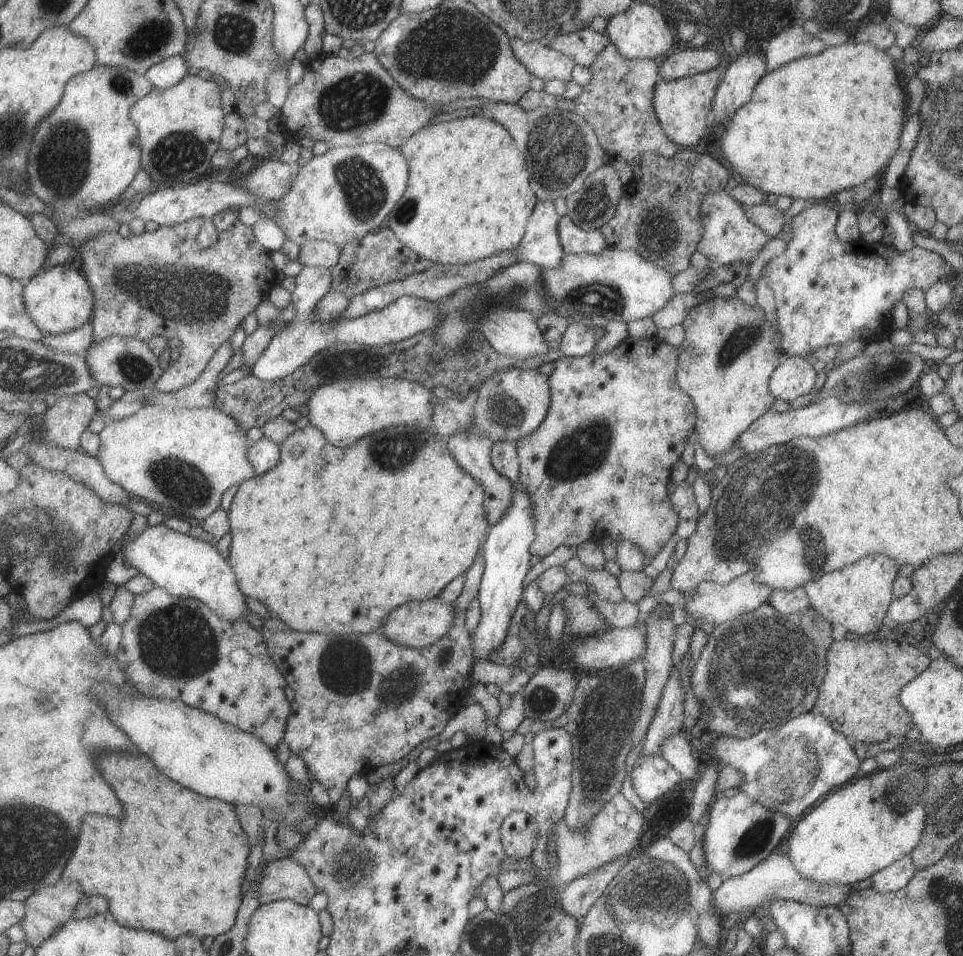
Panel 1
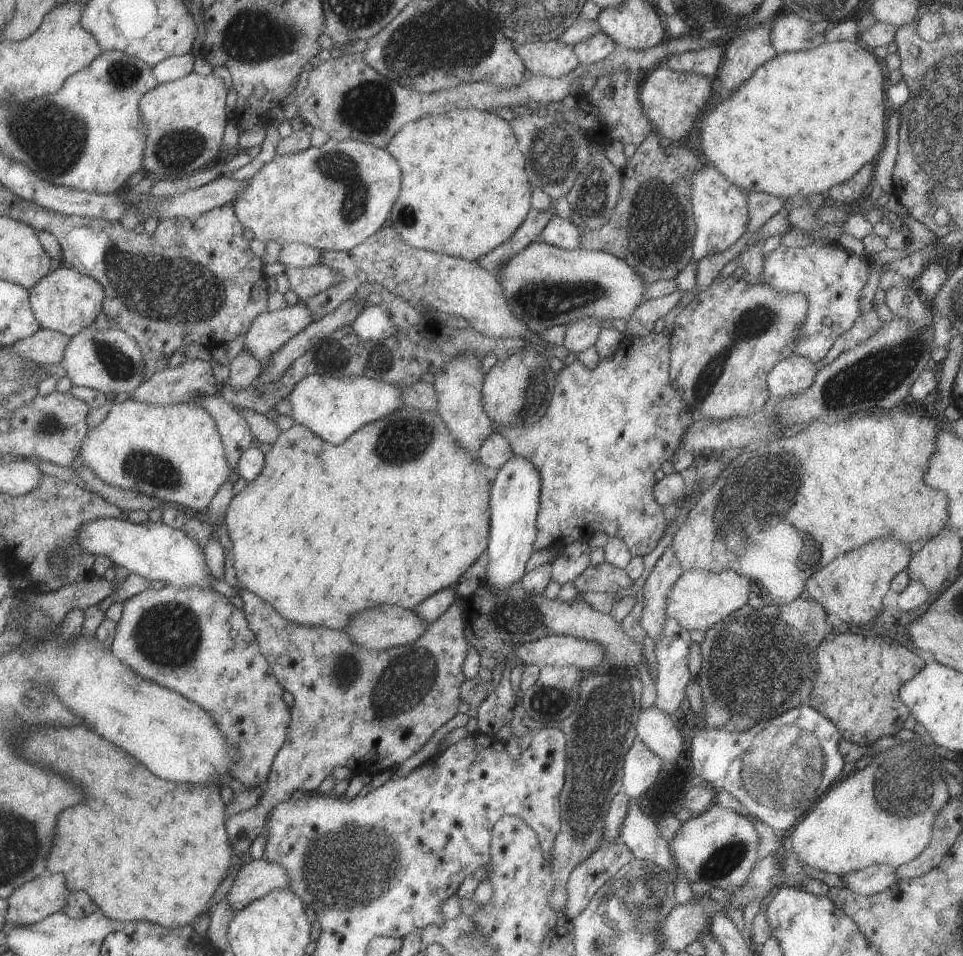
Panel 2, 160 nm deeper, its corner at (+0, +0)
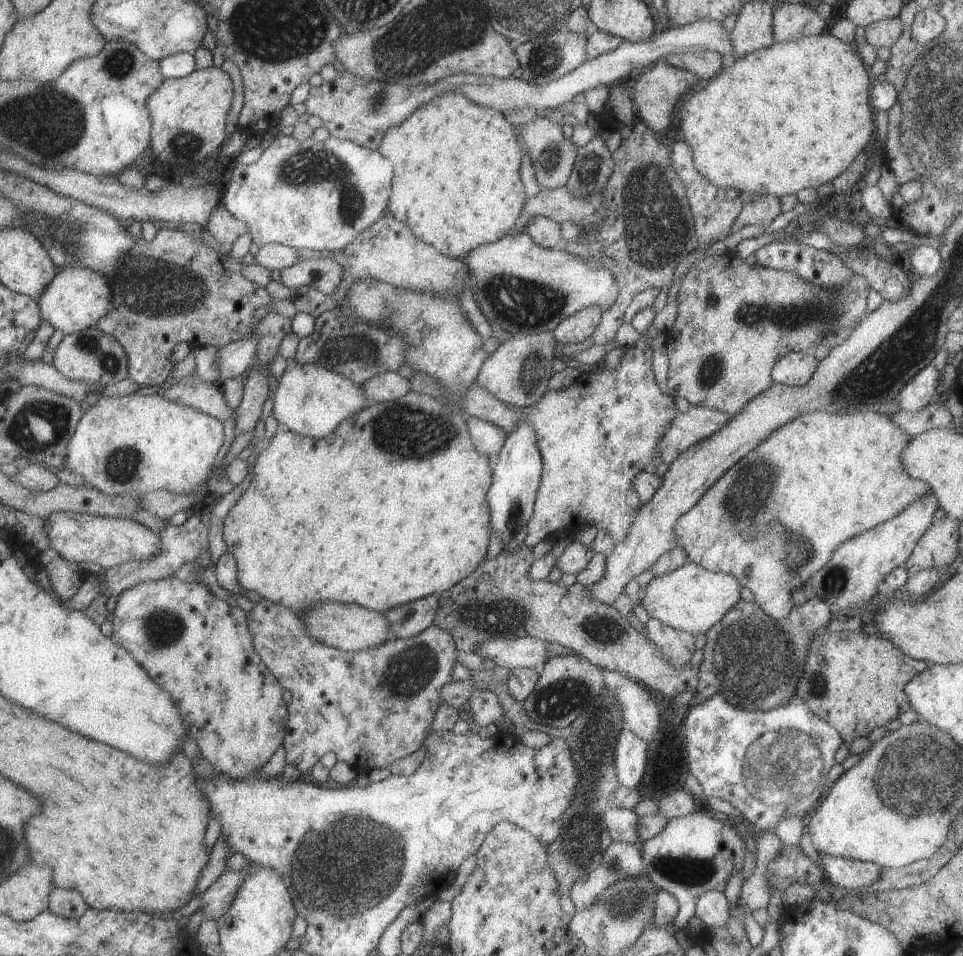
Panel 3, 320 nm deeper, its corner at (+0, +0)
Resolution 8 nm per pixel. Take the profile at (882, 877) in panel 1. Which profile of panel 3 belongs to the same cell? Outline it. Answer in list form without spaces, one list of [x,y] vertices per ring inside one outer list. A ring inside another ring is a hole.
[[[829,854],[819,855],[823,871],[833,886],[847,891],[862,891],[869,884],[877,882],[881,868],[874,863],[865,863],[849,858],[837,858]]]

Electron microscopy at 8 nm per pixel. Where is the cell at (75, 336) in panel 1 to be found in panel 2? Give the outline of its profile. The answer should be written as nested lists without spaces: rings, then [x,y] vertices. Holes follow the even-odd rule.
[[[40,328],[35,334],[10,344],[7,350],[11,350],[17,358],[47,367],[61,364],[62,352],[69,341],[70,337],[64,334]]]

